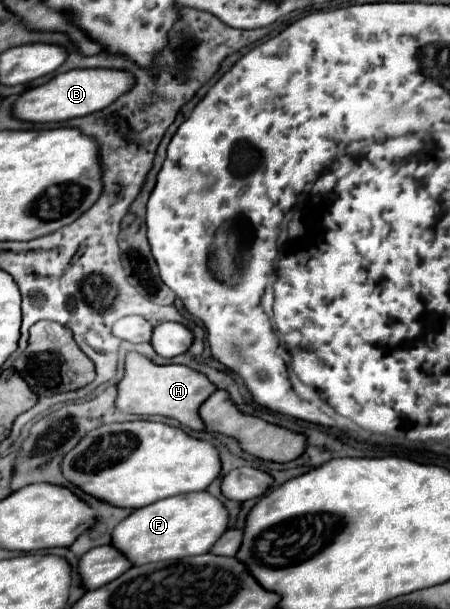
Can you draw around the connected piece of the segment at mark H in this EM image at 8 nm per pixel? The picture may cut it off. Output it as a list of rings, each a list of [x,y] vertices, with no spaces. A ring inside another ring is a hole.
[[[138,353],[126,355],[124,377],[116,387],[118,387],[118,397],[116,397],[118,411],[136,413],[136,415],[172,417],[180,421],[184,427],[190,427],[192,431],[204,429],[204,423],[198,415],[198,407],[216,391],[216,387],[202,373],[186,365],[156,365]]]

